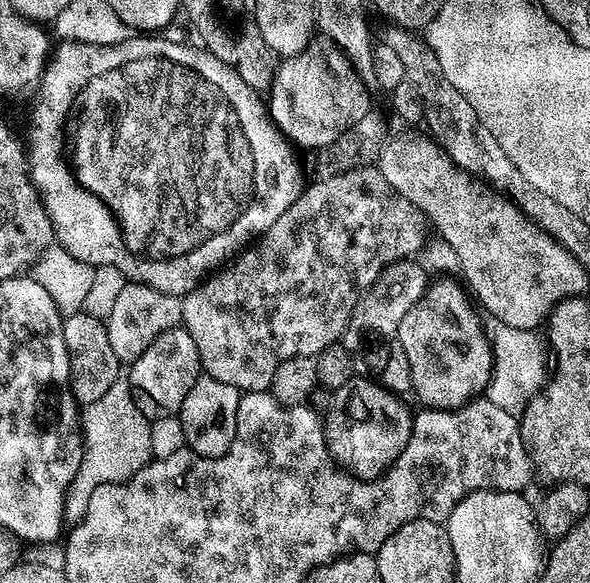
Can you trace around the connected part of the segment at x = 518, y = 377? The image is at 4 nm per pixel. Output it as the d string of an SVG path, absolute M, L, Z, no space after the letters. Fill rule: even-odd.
M492 317L485 319L484 329L490 341L493 358L490 382L487 383L484 391L485 401L496 404L496 408L504 408L504 412L521 416L526 405L537 396L538 391L548 381L548 354L544 349L543 339L541 337L538 339L539 335L533 330L508 328L508 324Z

